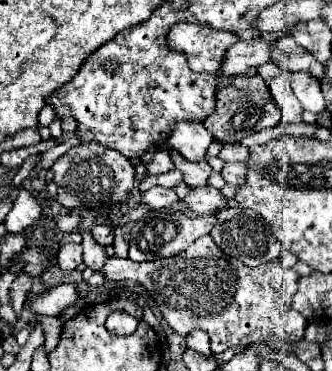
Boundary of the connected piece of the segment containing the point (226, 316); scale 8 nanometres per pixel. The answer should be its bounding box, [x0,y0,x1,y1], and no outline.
[99,235,307,355]

